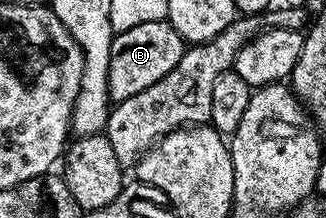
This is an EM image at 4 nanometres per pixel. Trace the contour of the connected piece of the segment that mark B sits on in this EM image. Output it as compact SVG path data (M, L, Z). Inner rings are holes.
M166 19L144 21L144 25L135 25L127 32L115 34L108 61L108 93L111 100L114 103L128 101L128 97L136 97L136 93L148 89L148 85L156 85L160 77L176 69L176 61L180 61L186 48L183 37Z

